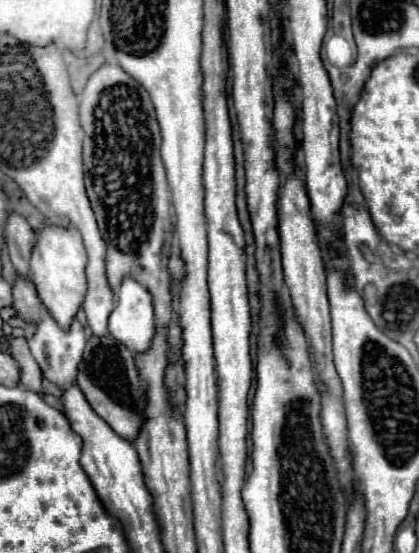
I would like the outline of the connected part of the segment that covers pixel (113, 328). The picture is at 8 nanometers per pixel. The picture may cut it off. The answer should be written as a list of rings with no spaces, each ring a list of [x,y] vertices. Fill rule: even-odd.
[[[126,276],[116,294],[118,304],[110,314],[108,330],[128,350],[144,354],[156,334],[152,294],[134,276]]]

